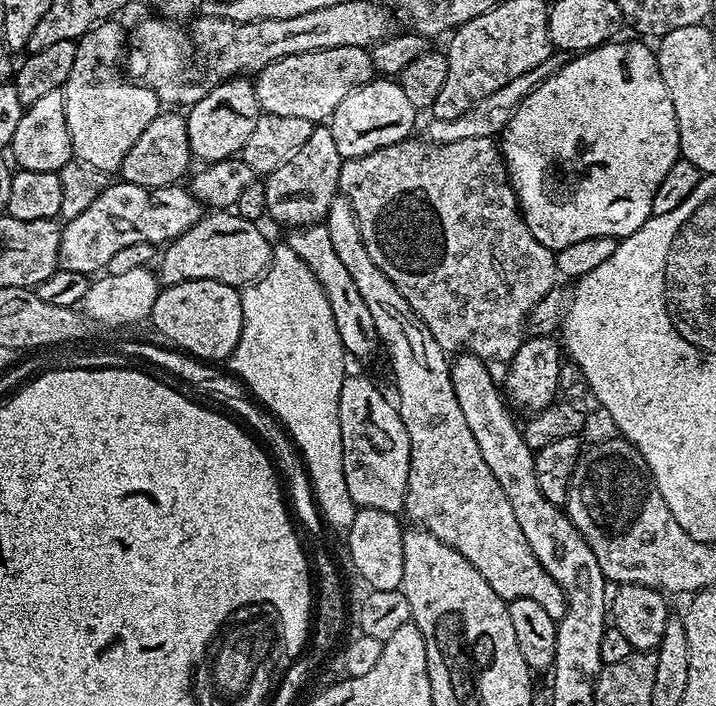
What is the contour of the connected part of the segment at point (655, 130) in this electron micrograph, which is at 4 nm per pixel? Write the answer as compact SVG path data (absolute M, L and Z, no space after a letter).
M620 43L600 44L588 52L573 55L553 76L542 81L523 100L518 110L514 110L510 122L499 137L498 147L504 158L504 164L508 167L508 181L512 183L512 188L516 192L516 200L520 204L520 211L524 213L526 226L530 226L530 234L534 234L534 238L538 238L538 242L542 242L542 246L547 248L559 250L566 246L574 246L574 242L582 242L582 238L602 238L603 236L623 238L634 234L652 215L654 194L658 186L662 186L662 178L666 178L670 166L674 166L674 162L681 159L680 135L674 114L674 102L670 102L666 82L662 82L655 51L651 47L648 49L644 44Z

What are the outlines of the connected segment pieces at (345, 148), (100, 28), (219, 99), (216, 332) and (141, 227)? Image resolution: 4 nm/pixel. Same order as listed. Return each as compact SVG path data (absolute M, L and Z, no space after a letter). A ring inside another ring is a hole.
M374 78L369 84L356 88L334 110L330 118L330 127L334 134L334 146L344 160L353 160L374 150L394 146L413 135L412 127L416 124L418 110L410 106L410 98L402 86L392 78Z
M116 18L102 20L88 35L80 37L74 54L74 67L70 69L70 78L66 78L62 89L66 106L66 130L70 130L73 157L107 174L119 173L130 146L134 146L134 142L142 138L142 130L146 130L146 126L150 126L150 122L154 122L154 118L162 111L162 105L154 90L139 82L129 82L122 72L120 77L119 70L115 68L119 60L121 63L122 53L126 48L126 28L124 32L118 21Z
M238 75L231 80L223 80L210 90L210 94L206 94L206 98L187 109L188 137L193 157L211 165L243 153L246 138L250 138L254 126L258 126L261 114L256 86L251 79Z
M191 280L161 287L152 307L153 324L169 345L184 344L204 356L231 357L242 334L242 302L240 292L233 285L213 280Z
M123 182L115 183L109 183L98 194L97 200L91 202L82 214L69 219L61 227L60 268L75 268L76 271L85 274L103 273L108 267L110 258L114 258L114 254L118 254L118 250L123 250L125 246L134 246L135 244L167 245L182 234L186 234L186 230L190 230L190 226L194 226L200 220L202 215L201 203L196 200L187 187L181 186L179 183L167 184L161 188L134 186Z

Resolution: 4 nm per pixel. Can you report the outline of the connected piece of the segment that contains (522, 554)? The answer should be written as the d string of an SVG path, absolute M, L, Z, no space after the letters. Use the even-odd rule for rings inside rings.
M343 194L337 195L330 202L330 210L322 223L329 231L335 253L341 258L350 277L354 278L355 285L374 318L383 351L388 351L388 360L392 363L392 376L396 379L394 400L410 438L410 478L404 499L406 516L412 519L413 525L425 528L434 534L434 538L458 550L458 554L462 554L462 558L466 558L466 562L470 562L470 566L474 566L474 570L478 570L478 574L490 582L490 590L494 590L494 594L501 596L504 601L531 598L546 609L550 618L560 621L566 614L566 598L558 582L554 582L554 578L542 570L538 558L534 558L534 550L530 550L530 542L526 542L514 519L514 510L510 510L510 498L506 498L502 486L498 486L498 478L490 474L490 466L486 466L482 459L482 450L478 450L478 442L474 442L474 434L470 434L470 426L466 426L462 406L458 406L458 398L454 398L452 369L446 351L434 340L434 334L426 330L426 322L418 318L414 306L402 298L398 286L394 286L394 282L390 282L390 278L386 278L386 274L374 266L374 258L370 258L366 242L362 240L358 218Z

